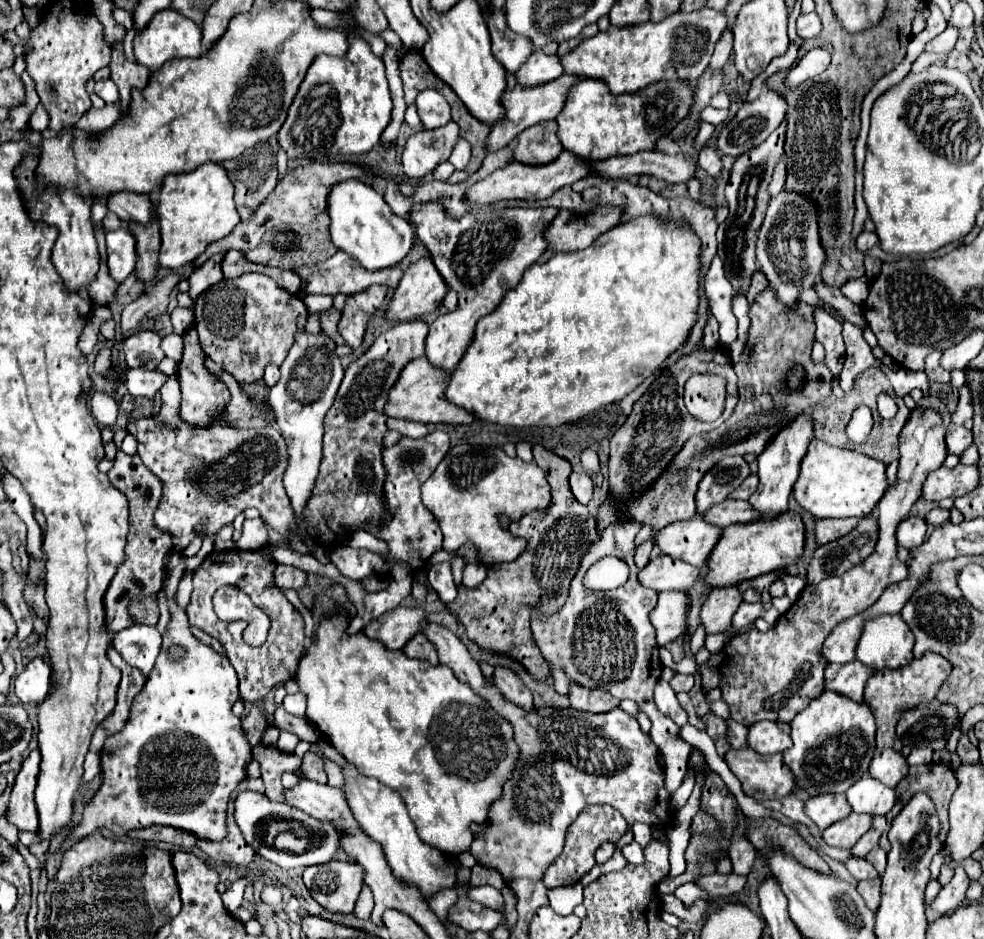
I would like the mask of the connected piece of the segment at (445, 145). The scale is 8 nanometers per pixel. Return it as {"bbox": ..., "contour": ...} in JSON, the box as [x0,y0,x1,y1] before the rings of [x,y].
{"bbox":[402,125,458,177],"contour":[[[448,125],[432,131],[414,133],[402,153],[402,171],[408,177],[426,177],[442,161],[448,161],[452,147],[458,141],[458,125]]]}

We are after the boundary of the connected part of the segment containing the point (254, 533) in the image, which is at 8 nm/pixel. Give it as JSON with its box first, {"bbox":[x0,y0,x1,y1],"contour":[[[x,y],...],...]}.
{"bbox":[236,519,268,551],"contour":[[[246,519],[242,525],[242,537],[236,541],[236,547],[242,551],[256,551],[268,543],[268,533],[262,519]]]}

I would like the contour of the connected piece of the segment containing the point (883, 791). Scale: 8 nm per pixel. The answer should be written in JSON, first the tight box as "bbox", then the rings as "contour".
{"bbox":[846,777,896,817],"contour":[[[864,777],[864,781],[856,781],[856,785],[848,789],[846,797],[854,813],[868,813],[872,817],[886,815],[896,803],[894,789],[880,785],[880,781],[872,781],[872,777]]]}

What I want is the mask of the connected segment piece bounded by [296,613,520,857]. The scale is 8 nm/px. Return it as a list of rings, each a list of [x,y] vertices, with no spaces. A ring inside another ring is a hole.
[[[346,613],[344,615],[336,615],[332,619],[324,619],[320,623],[320,629],[318,629],[318,635],[316,635],[316,641],[312,647],[308,647],[308,651],[304,653],[304,657],[300,659],[300,665],[298,665],[298,671],[296,671],[296,683],[300,685],[300,691],[306,693],[308,697],[308,709],[306,709],[306,717],[322,731],[322,735],[348,759],[352,761],[358,771],[366,777],[374,777],[378,781],[382,781],[384,785],[396,789],[406,805],[408,805],[408,811],[410,811],[410,817],[418,829],[418,837],[428,843],[430,847],[438,849],[440,853],[452,857],[452,855],[460,855],[460,853],[466,853],[470,851],[470,845],[474,841],[474,831],[472,831],[472,825],[488,825],[488,811],[490,811],[490,805],[494,801],[498,801],[502,797],[502,787],[504,783],[512,777],[512,771],[516,769],[518,765],[518,757],[520,757],[520,749],[514,741],[514,731],[512,731],[512,725],[500,717],[490,705],[488,701],[484,701],[484,697],[480,697],[478,693],[474,693],[470,689],[470,685],[466,683],[460,683],[454,673],[448,669],[448,667],[432,667],[432,665],[426,665],[426,661],[416,661],[416,659],[408,659],[402,651],[388,651],[384,649],[384,645],[376,643],[376,641],[368,641],[368,637],[364,637],[364,633],[360,631],[358,635],[346,635],[346,627],[348,627],[348,621],[346,621]]]

